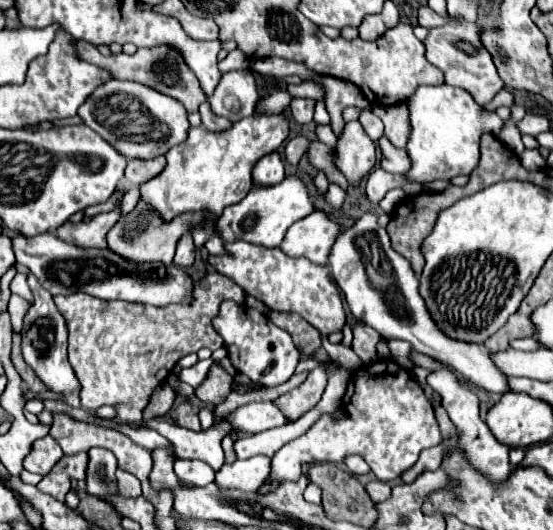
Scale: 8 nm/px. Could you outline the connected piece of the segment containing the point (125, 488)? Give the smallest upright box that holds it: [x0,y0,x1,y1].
[117,469,141,497]

